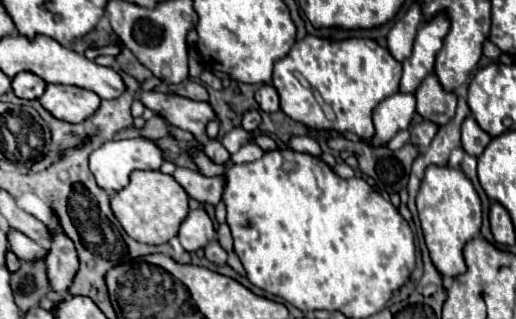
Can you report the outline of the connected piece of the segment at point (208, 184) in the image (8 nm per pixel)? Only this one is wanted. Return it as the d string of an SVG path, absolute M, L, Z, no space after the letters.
M177 168L173 178L185 188L185 192L195 198L197 202L203 204L217 204L221 200L223 194L223 186L225 180L221 176L217 178L207 178L203 174L199 174L197 170L189 170L189 168Z

